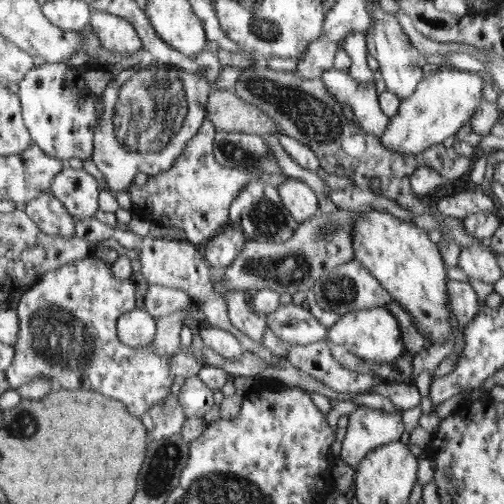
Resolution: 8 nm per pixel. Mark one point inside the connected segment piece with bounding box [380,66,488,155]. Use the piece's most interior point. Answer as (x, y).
(442, 102)

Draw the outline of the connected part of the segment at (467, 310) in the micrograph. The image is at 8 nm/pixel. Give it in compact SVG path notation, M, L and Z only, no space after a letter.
M447 280L447 297L450 298L451 314L459 320L459 326L479 314L477 296L471 286L459 280Z

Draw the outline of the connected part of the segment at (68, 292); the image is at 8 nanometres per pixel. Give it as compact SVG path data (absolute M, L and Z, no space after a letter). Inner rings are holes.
M94 250L87 258L65 264L23 291L16 308L23 338L19 338L14 346L12 366L6 371L11 389L17 390L43 376L51 376L58 389L75 391L85 388L103 392L115 400L123 401L130 413L139 418L171 395L171 386L177 380L171 372L174 356L161 354L153 344L133 348L123 344L119 338L118 320L127 312L137 309L137 286L129 279L117 280L111 266L109 261L101 260Z

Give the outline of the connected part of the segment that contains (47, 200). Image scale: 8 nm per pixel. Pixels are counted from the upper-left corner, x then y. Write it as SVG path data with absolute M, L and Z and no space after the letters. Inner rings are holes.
M44 192L35 200L28 202L25 212L39 225L39 229L51 235L67 239L75 237L75 220L65 208L62 200L53 192Z

